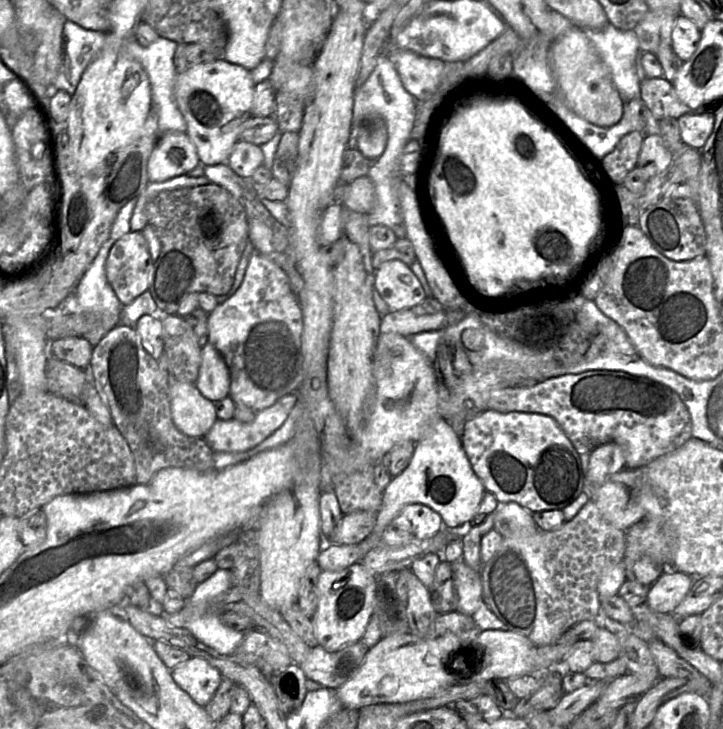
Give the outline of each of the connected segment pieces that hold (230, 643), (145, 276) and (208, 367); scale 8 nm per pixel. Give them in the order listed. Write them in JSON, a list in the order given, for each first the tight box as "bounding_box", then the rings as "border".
[{"bounding_box":[187,611,243,655],"border":[[[218,611],[209,612],[190,623],[187,628],[200,642],[221,655],[232,655],[243,640],[243,632],[222,624]]]},{"bounding_box":[106,232,150,306],"border":[[[128,232],[111,248],[106,276],[123,306],[148,291],[150,261],[148,243],[141,232]]]},{"bounding_box":[196,342,229,403],"border":[[[210,342],[206,343],[201,353],[196,386],[204,397],[214,403],[229,396],[229,369],[221,354]]]}]

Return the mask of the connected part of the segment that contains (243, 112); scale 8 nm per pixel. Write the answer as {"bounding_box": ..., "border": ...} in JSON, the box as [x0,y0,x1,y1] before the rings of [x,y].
{"bounding_box":[176,59,255,165],"border":[[[226,59],[197,64],[176,75],[176,102],[187,122],[186,133],[194,144],[202,165],[226,163],[245,129],[245,123],[254,117],[252,105],[255,87],[251,71],[229,63]]]}

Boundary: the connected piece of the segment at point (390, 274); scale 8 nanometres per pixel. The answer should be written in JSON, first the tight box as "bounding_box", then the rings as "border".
{"bounding_box":[374,260,426,311],"border":[[[399,260],[387,261],[375,270],[374,289],[390,311],[412,308],[426,299],[418,278],[408,265]]]}

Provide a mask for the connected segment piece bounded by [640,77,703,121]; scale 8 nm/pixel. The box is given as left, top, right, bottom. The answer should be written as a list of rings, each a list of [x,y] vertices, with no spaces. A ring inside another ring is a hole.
[[[664,77],[644,78],[640,81],[641,99],[650,114],[658,121],[683,115],[702,114],[702,110],[691,109],[678,98],[671,82]]]

